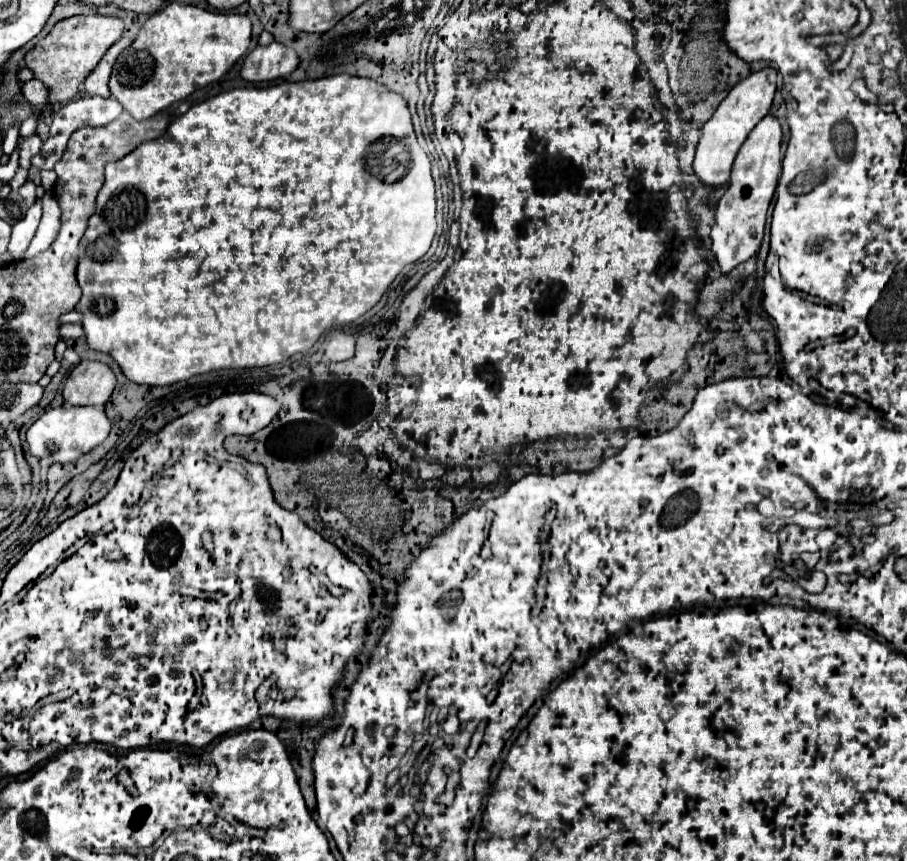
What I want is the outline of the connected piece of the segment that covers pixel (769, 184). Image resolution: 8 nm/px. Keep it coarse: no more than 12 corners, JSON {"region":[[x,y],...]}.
{"region":[[766,114],[718,202],[712,250],[726,274],[760,248],[782,174]]}

